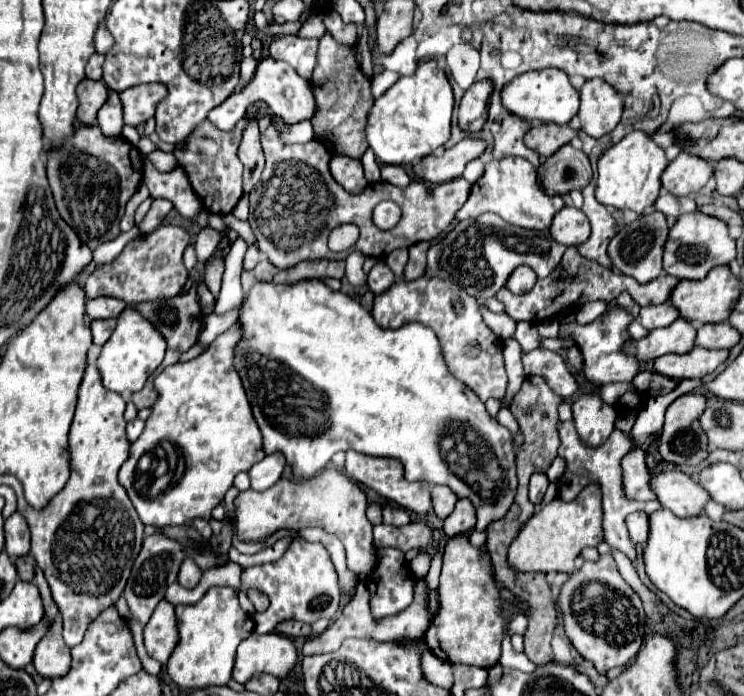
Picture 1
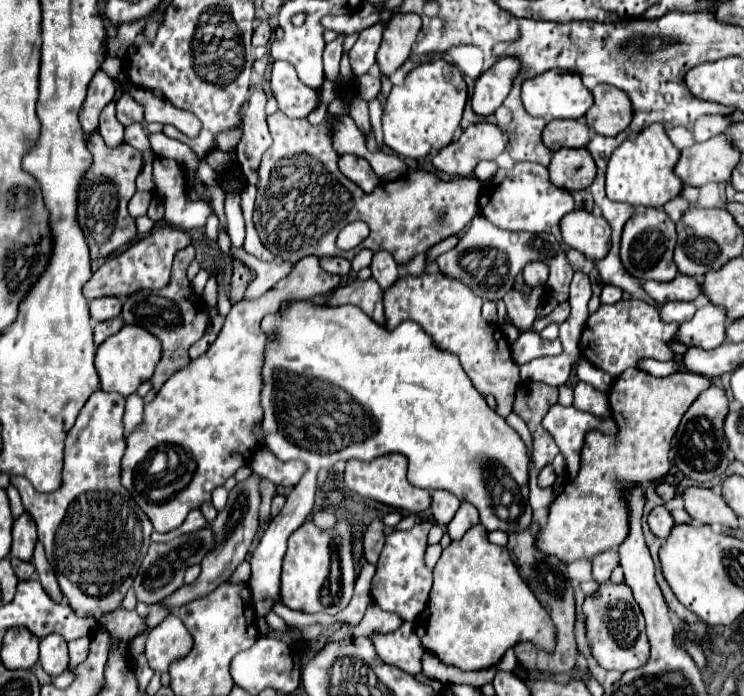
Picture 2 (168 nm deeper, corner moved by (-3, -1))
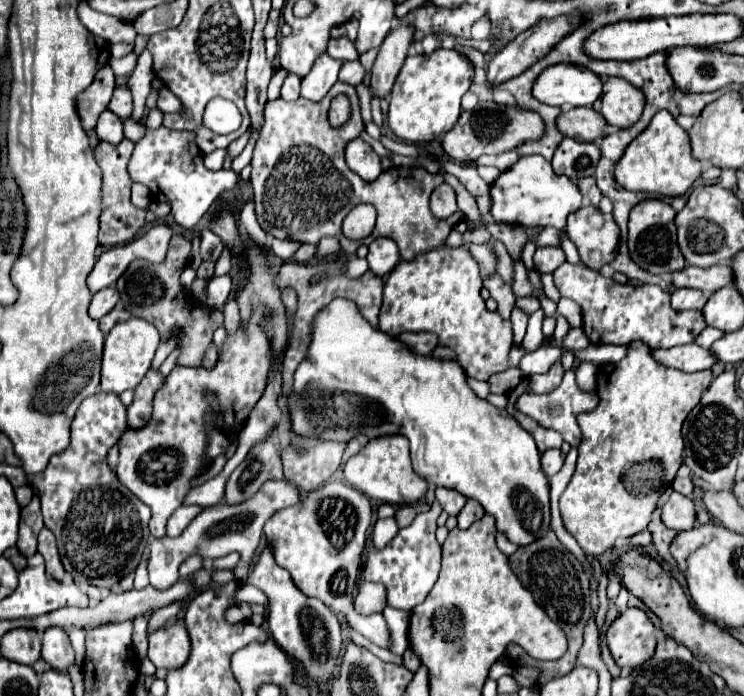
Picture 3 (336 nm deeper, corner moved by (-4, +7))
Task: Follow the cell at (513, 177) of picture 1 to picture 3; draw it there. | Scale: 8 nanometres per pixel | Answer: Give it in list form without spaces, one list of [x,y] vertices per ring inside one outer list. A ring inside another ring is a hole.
[[[540,155],[520,157],[508,171],[504,171],[490,187],[492,217],[496,223],[516,223],[524,227],[566,227],[566,217],[582,205],[578,187],[552,171],[552,165]]]

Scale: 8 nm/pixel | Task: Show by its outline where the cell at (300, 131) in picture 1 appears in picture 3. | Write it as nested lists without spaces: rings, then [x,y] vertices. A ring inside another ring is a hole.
[[[320,55],[314,63],[312,71],[302,79],[302,97],[318,103],[330,91],[330,87],[338,81],[338,71],[346,61],[332,59],[330,55]]]

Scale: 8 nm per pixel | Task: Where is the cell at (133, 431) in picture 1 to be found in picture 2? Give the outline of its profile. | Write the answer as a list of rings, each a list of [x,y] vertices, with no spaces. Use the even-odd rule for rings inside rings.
[[[131,393],[127,397],[127,405],[125,405],[125,433],[131,433],[143,419],[143,397],[139,397],[137,393]]]

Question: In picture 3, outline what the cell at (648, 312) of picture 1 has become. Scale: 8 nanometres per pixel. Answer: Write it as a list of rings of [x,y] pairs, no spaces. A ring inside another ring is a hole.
[[[676,289],[670,295],[670,303],[676,311],[700,309],[700,307],[704,307],[706,301],[708,301],[708,295],[702,291],[694,291],[694,289]]]

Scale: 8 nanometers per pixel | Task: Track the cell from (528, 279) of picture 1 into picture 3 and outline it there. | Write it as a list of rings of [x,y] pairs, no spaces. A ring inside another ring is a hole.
[[[536,247],[534,253],[534,269],[538,273],[552,273],[566,261],[564,251],[560,247]]]

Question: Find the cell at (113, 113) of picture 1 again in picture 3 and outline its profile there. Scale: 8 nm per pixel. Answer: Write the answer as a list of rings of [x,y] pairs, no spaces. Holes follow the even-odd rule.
[[[110,109],[102,111],[100,113],[100,119],[98,119],[98,125],[96,125],[96,133],[98,133],[98,139],[102,141],[108,141],[108,143],[120,143],[124,139],[122,135],[122,119],[116,117]]]

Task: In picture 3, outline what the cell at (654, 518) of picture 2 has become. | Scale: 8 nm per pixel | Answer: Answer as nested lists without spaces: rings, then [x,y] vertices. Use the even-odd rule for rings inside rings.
[[[672,493],[670,499],[662,505],[662,523],[668,529],[674,529],[674,531],[692,529],[694,519],[696,519],[696,509],[692,499],[680,493]]]

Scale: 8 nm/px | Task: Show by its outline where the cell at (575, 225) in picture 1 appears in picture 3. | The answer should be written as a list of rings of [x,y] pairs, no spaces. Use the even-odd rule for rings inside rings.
[[[592,205],[580,207],[576,213],[568,215],[566,235],[590,269],[598,271],[616,257],[620,229],[610,213],[602,213]]]

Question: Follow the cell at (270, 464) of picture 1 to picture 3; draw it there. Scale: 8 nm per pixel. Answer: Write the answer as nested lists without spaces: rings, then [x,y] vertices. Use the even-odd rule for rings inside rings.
[[[334,481],[330,485],[318,487],[316,491],[312,491],[312,495],[306,495],[302,507],[294,505],[294,507],[277,511],[266,521],[263,532],[266,539],[272,539],[276,563],[288,569],[288,573],[292,575],[292,581],[302,593],[306,597],[316,597],[332,611],[346,615],[346,609],[354,607],[352,591],[360,575],[362,547],[366,545],[366,529],[370,525],[370,517],[372,517],[372,511],[370,511],[368,497],[356,491],[354,487]]]

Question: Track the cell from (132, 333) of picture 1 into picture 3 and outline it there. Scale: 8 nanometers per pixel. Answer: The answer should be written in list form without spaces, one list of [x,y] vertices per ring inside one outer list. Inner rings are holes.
[[[130,317],[128,321],[118,323],[104,341],[104,357],[102,357],[102,391],[120,395],[126,389],[134,389],[140,379],[150,369],[152,357],[160,343],[160,335],[156,327],[144,319]]]

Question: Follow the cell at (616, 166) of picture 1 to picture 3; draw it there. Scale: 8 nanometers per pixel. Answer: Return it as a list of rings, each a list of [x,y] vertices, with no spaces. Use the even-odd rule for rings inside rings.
[[[660,111],[652,117],[650,125],[630,143],[614,169],[614,179],[628,191],[658,193],[664,197],[684,195],[692,183],[700,177],[702,165],[692,159],[688,133],[674,121],[668,111]]]

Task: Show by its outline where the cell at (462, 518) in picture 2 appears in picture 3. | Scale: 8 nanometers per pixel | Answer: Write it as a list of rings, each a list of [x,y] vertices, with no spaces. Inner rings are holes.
[[[468,499],[466,505],[464,505],[464,509],[458,513],[458,527],[460,529],[468,529],[474,521],[478,521],[482,517],[484,517],[482,505],[478,501],[474,501],[474,499]]]

